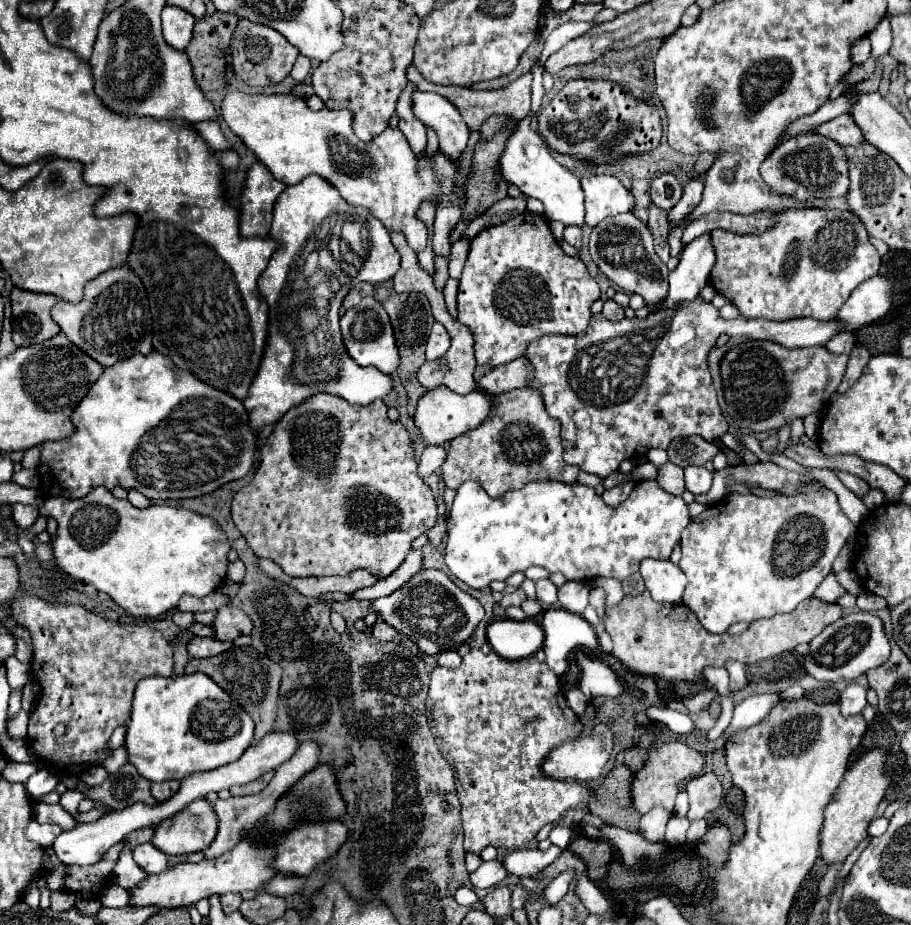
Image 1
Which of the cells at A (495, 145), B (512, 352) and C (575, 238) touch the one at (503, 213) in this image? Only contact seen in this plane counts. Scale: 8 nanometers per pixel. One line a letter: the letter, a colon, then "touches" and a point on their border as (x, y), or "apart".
A: touches (481, 213)
B: touches (499, 224)
C: apart

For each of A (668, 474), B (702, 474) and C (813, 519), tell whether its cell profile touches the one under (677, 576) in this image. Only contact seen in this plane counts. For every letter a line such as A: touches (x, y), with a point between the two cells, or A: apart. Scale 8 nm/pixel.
A: apart
B: apart
C: touches (686, 581)

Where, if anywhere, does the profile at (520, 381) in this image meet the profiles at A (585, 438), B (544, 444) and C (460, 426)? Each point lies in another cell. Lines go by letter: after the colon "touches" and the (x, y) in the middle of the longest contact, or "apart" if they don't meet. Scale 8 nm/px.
A: touches (532, 369)
B: touches (510, 389)
C: touches (485, 391)

